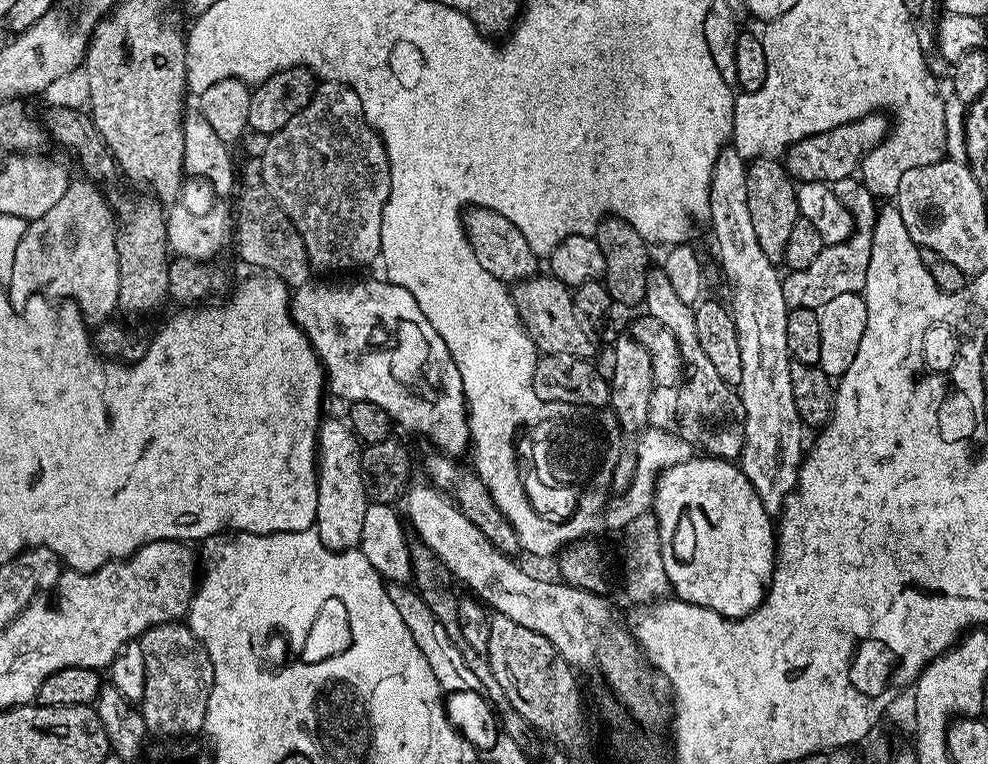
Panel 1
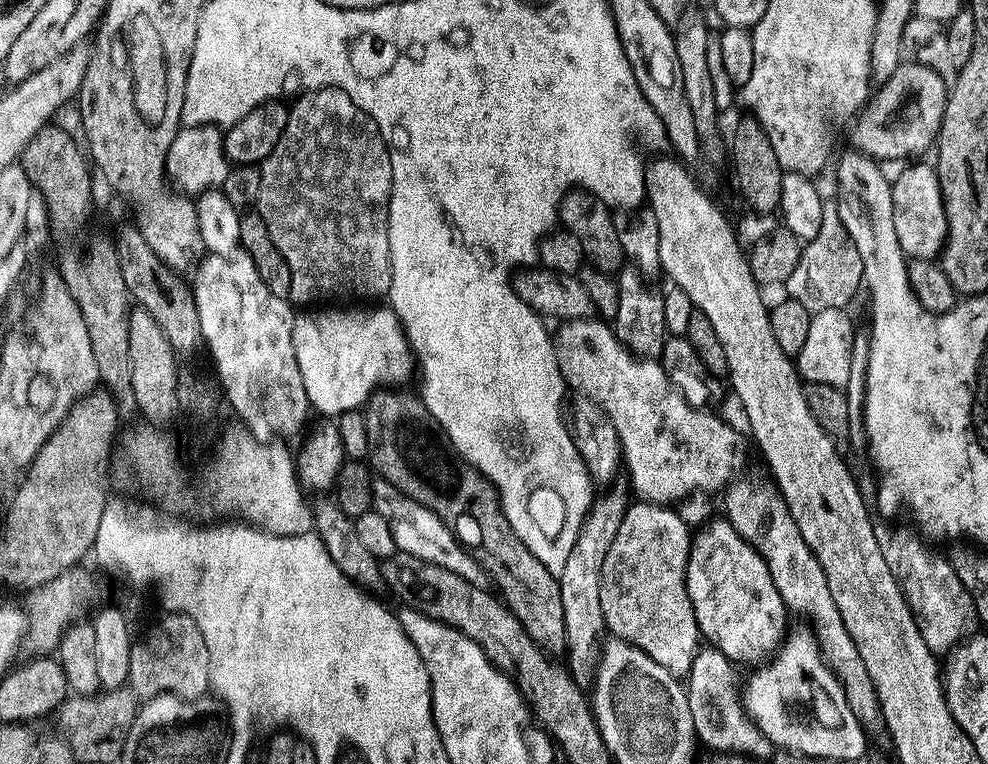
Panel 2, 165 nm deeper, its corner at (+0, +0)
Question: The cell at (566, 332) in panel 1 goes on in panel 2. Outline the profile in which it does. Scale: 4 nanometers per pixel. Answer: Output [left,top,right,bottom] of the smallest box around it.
[554,318,744,506]

